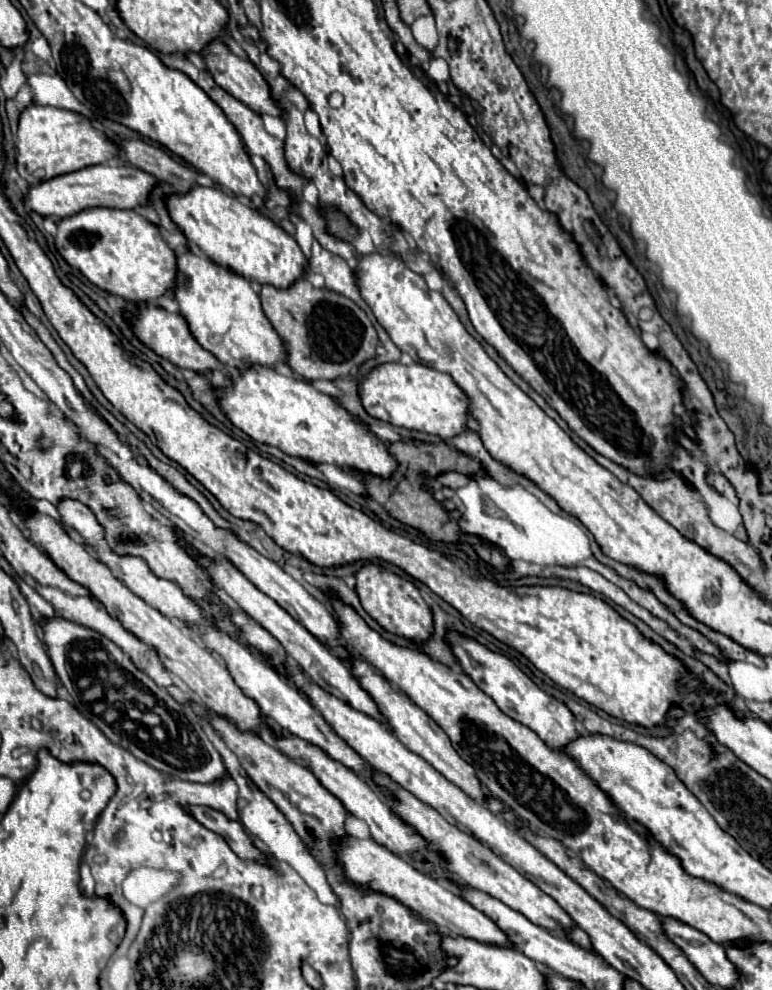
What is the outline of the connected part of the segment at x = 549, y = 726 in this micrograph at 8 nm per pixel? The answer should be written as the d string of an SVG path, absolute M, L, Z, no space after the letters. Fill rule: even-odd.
M449 633L447 641L451 643L453 653L459 659L459 665L465 669L465 673L475 681L475 685L483 693L487 693L497 703L497 707L505 715L527 725L541 739L545 739L545 743L549 743L549 747L557 747L557 751L567 755L569 739L577 739L577 735L581 735L575 729L575 719L573 719L573 713L567 709L567 705L563 705L553 695L547 695L513 661L509 661L507 657L503 657L499 653L489 651L485 645L473 641L469 637L463 637L459 633Z

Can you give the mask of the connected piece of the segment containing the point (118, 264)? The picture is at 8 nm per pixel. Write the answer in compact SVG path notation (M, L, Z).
M89 207L63 217L57 221L55 247L59 255L93 285L125 301L153 301L175 285L175 253L161 239L155 225L135 211Z

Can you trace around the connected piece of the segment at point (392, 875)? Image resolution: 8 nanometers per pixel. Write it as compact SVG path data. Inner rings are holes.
M349 837L343 843L341 851L337 853L337 859L345 867L345 873L353 883L369 885L375 891L381 891L385 895L395 897L405 907L409 907L415 915L435 923L445 933L461 935L461 937L467 937L467 939L473 939L479 943L487 943L487 945L513 947L513 943L509 943L509 939L505 939L505 933L497 927L497 923L493 923L485 913L481 913L473 905L469 905L449 885L445 885L437 879L431 879L429 875L417 871L407 859L401 859L401 857L389 853L385 847L381 847L373 839L361 841L361 839Z

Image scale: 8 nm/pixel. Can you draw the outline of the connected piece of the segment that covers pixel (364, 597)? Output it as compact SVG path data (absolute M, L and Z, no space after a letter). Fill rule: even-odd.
M365 565L359 573L357 573L357 595L361 599L363 609L389 633L399 635L403 639L409 639L413 643L423 645L425 641L429 641L429 637L435 631L435 623L433 623L433 613L429 603L421 597L419 589L403 579L397 577L395 573L385 571L381 565Z

